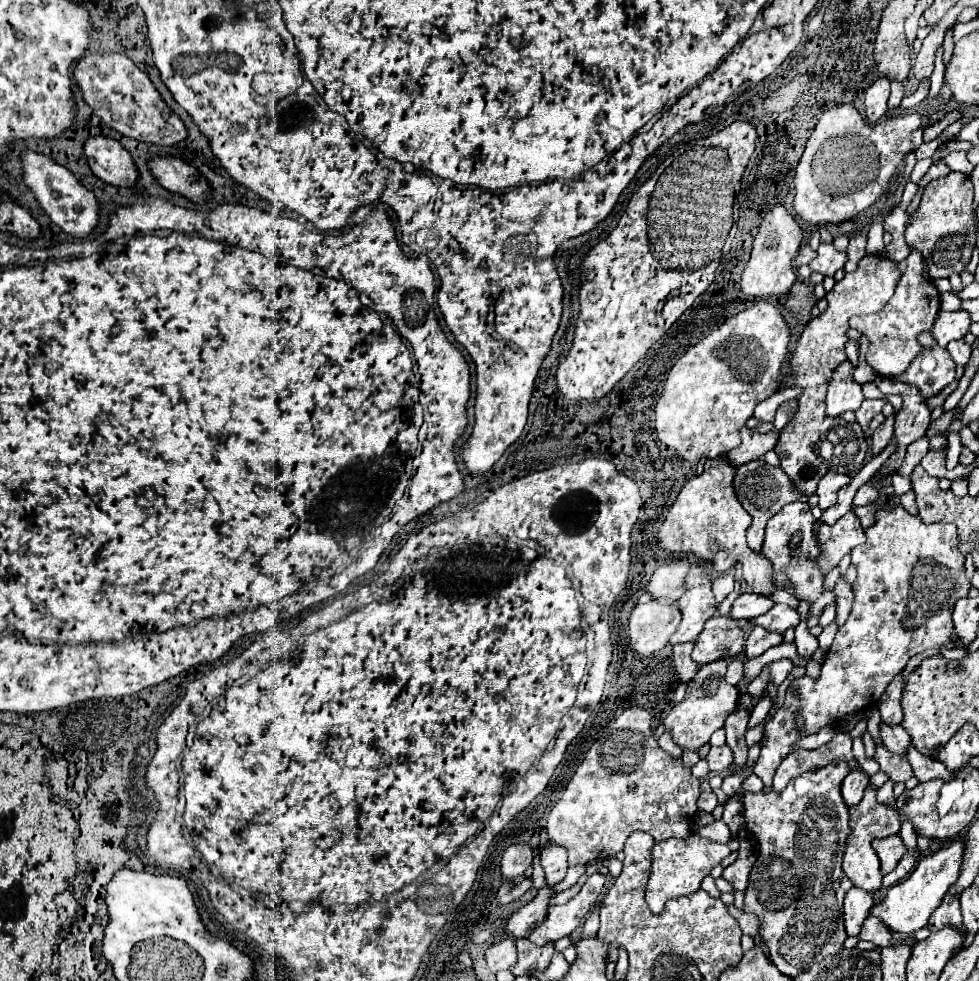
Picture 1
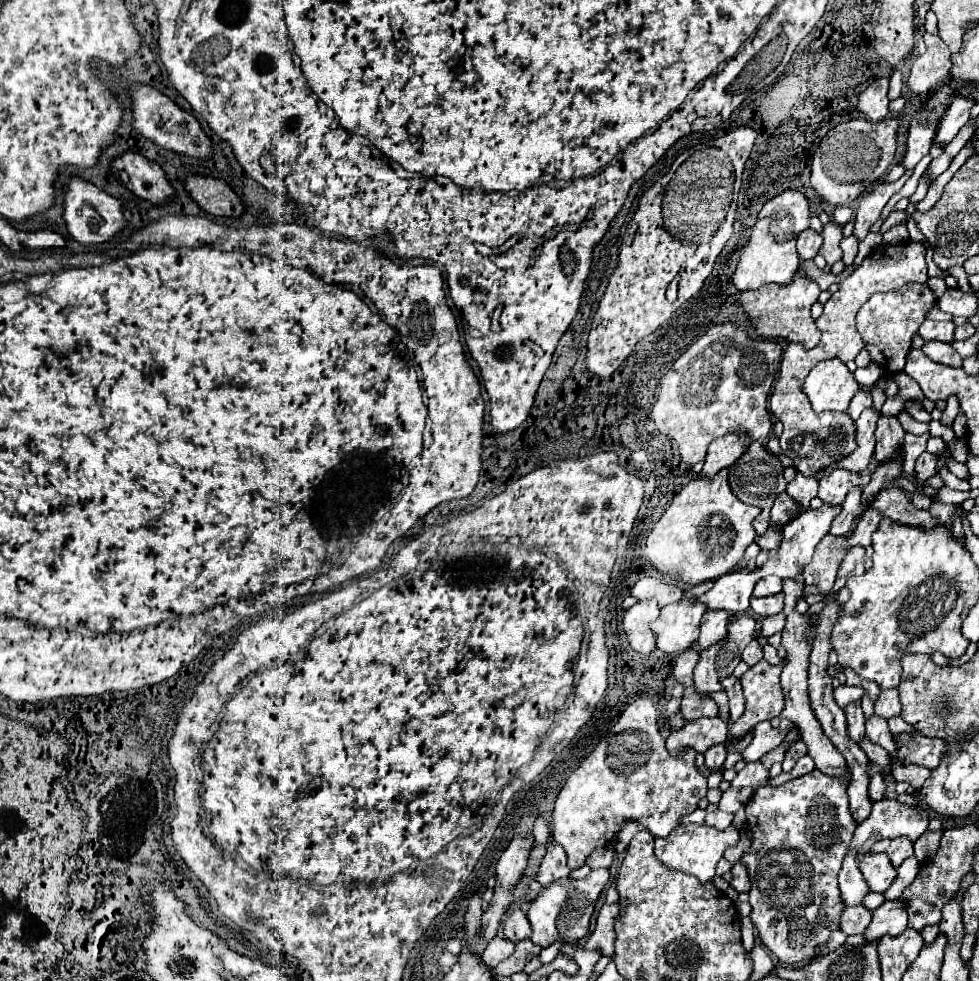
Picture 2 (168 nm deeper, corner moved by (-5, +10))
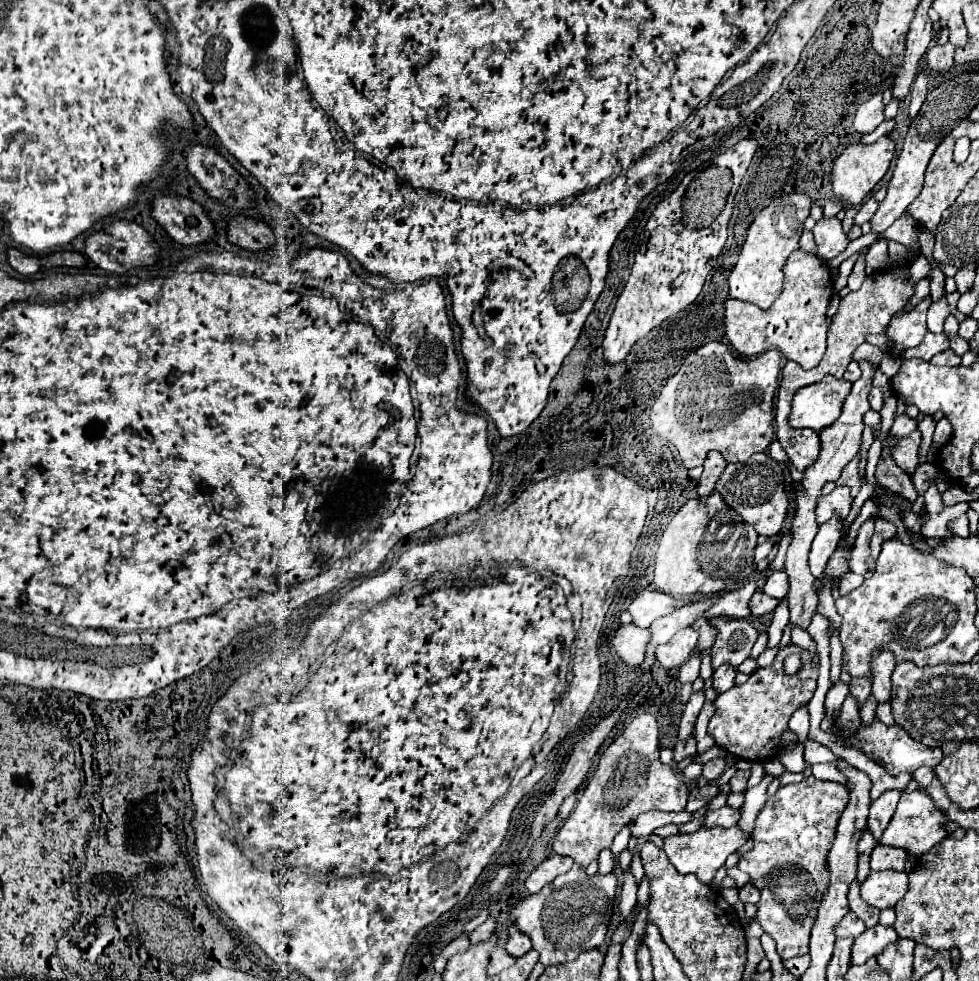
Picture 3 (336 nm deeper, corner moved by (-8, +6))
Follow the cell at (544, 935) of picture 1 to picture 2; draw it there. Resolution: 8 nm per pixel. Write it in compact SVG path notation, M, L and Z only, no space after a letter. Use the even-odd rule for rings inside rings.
M599 868L599 870L593 870L583 880L561 878L557 882L549 884L545 890L541 890L537 894L537 898L531 902L531 908L527 912L529 922L533 926L531 940L535 944L547 948L559 938L563 938L567 942L575 942L575 940L583 938L587 934L587 930L589 930L589 918L593 914L595 902L597 902L599 894L601 894L601 890L605 888L607 882L609 882L609 870L607 868Z

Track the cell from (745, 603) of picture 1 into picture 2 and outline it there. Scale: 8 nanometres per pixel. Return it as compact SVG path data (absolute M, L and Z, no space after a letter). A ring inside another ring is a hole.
M765 576L761 578L757 584L755 584L755 590L753 590L753 596L755 598L765 598L765 596L773 596L777 592L781 592L781 578L777 576Z

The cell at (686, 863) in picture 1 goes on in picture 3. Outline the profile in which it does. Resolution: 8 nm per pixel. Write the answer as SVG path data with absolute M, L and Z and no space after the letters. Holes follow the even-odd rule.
M738 826L702 828L692 834L676 834L676 836L664 838L664 852L680 874L694 874L696 878L700 878L700 882L708 884L714 878L714 874L718 872L718 868L726 862L726 858L732 852L736 852L744 842L746 842L744 832Z

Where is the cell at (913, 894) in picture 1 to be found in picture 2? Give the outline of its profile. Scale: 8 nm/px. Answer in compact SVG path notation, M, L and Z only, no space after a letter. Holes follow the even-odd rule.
M903 898L885 900L873 912L873 920L869 924L869 930L863 934L867 938L867 942L881 940L883 934L889 934L889 936L901 934L907 928L907 908L905 906L907 904Z

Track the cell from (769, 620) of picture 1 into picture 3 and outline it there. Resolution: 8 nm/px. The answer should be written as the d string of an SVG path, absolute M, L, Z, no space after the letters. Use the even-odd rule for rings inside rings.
M756 592L756 594L750 598L748 606L750 606L750 610L752 610L754 616L764 616L764 614L770 614L770 612L778 606L778 600L776 600L776 598L770 598L770 596L764 594L764 592Z

